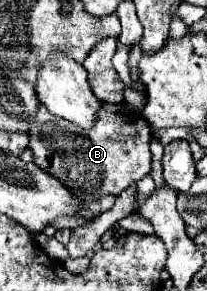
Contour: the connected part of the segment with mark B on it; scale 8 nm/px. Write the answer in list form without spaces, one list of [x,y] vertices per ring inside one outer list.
[[[38,107],[38,115],[34,117],[34,127],[30,127],[30,149],[34,153],[34,163],[42,167],[42,171],[54,175],[56,179],[62,179],[66,187],[70,187],[70,193],[80,203],[92,203],[94,199],[102,199],[106,195],[120,195],[130,183],[140,181],[150,173],[152,167],[152,153],[150,153],[150,141],[152,141],[152,129],[142,117],[132,115],[120,115],[110,113],[104,107],[98,109],[96,121],[92,129],[82,129],[66,119],[58,119],[46,111],[46,107]]]

